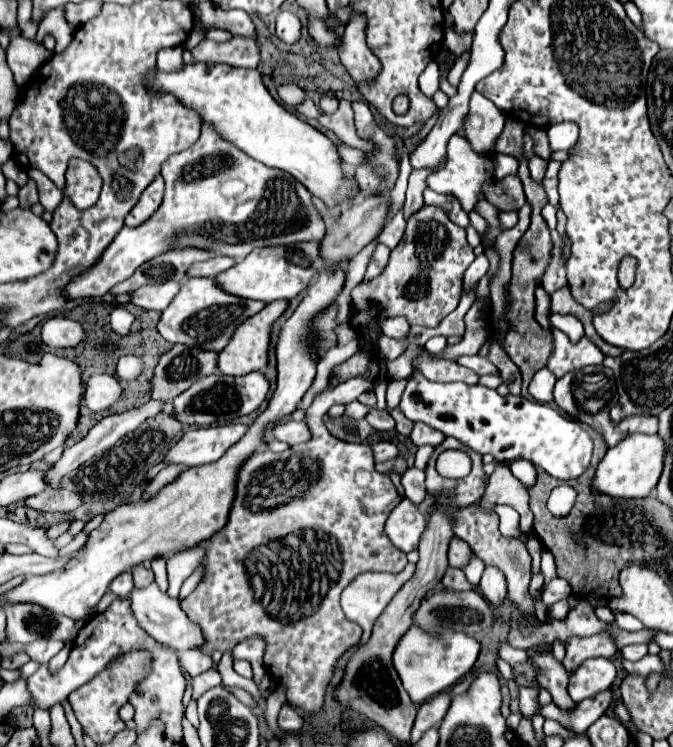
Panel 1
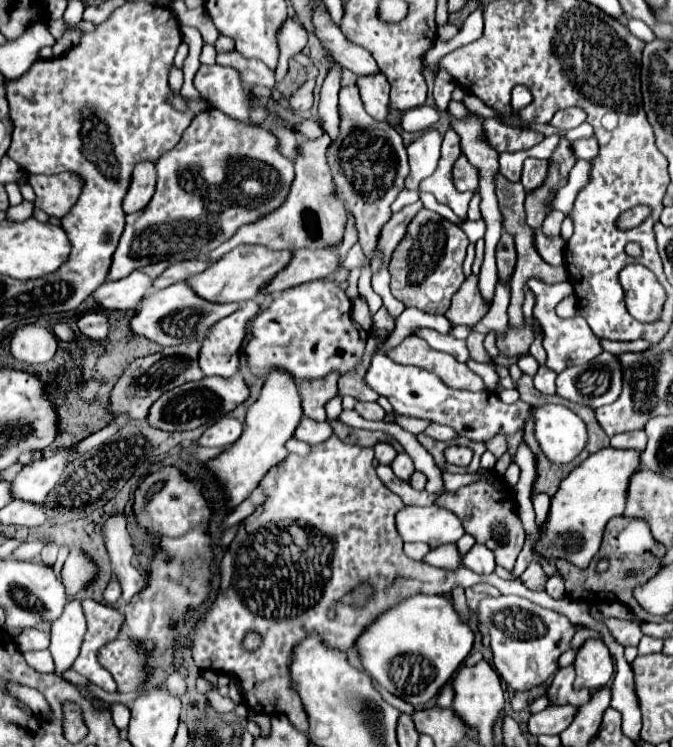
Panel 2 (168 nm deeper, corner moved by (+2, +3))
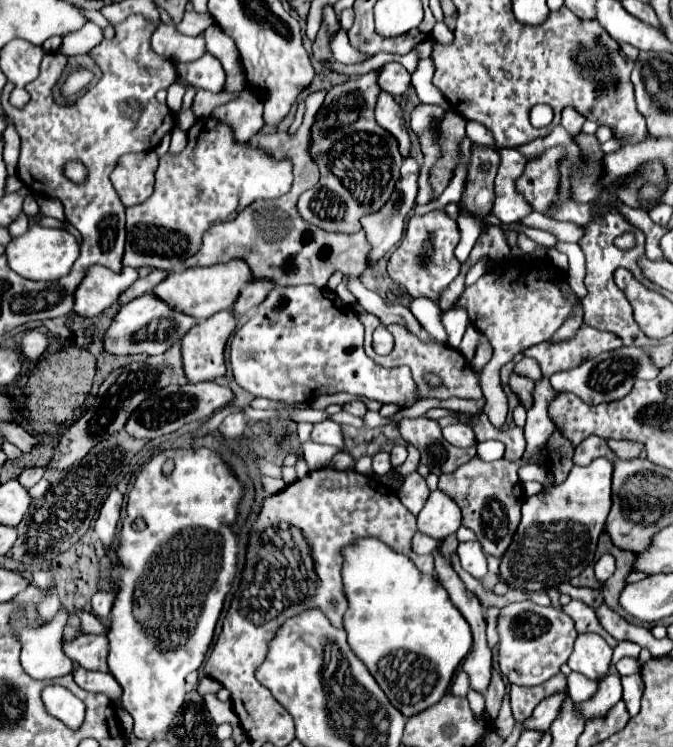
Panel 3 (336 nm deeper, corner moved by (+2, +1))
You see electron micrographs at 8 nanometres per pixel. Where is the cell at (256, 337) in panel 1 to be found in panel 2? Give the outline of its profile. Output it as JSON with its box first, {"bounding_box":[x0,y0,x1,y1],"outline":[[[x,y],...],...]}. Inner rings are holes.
{"bounding_box":[199,301,259,377],"outline":[[[247,301],[209,329],[199,351],[199,367],[203,375],[231,377],[239,371],[239,349],[245,339],[245,327],[257,313],[259,305]]]}

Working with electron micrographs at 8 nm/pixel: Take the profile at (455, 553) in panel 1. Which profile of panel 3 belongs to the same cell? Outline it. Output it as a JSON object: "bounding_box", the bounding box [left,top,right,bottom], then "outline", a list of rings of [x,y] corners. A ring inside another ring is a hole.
{"bounding_box":[417,491,461,541],"outline":[[[431,491],[425,507],[417,515],[417,531],[437,541],[453,535],[461,527],[461,511],[445,493]]]}

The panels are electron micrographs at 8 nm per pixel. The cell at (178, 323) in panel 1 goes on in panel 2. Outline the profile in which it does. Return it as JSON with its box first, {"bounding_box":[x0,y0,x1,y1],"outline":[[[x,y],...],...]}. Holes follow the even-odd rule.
{"bounding_box":[129,283,239,347],"outline":[[[175,283],[175,285],[169,285],[169,287],[155,291],[141,299],[141,303],[135,309],[133,319],[129,321],[129,331],[131,331],[131,335],[145,337],[161,347],[181,345],[181,339],[183,341],[203,341],[203,337],[211,329],[211,325],[217,323],[219,319],[227,317],[229,313],[233,313],[237,307],[239,307],[237,303],[213,305],[209,301],[201,301],[201,297],[197,297],[187,285]]]}

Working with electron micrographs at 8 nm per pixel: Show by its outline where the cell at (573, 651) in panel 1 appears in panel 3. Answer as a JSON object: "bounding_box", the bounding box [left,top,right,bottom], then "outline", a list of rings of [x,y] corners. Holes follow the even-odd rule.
{"bounding_box":[525,691,567,731],"outline":[[[559,691],[559,693],[553,693],[553,695],[545,697],[535,707],[533,715],[529,719],[525,719],[525,729],[541,729],[541,731],[547,731],[551,727],[551,723],[559,717],[565,699],[567,699],[567,691]]]}

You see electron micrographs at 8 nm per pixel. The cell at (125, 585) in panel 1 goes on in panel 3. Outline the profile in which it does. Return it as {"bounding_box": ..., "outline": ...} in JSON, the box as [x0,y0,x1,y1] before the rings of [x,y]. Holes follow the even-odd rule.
{"bounding_box":[91,589,115,617],"outline":[[[101,589],[93,595],[91,605],[93,605],[93,613],[97,617],[107,617],[113,609],[113,599],[115,599],[115,589]]]}

